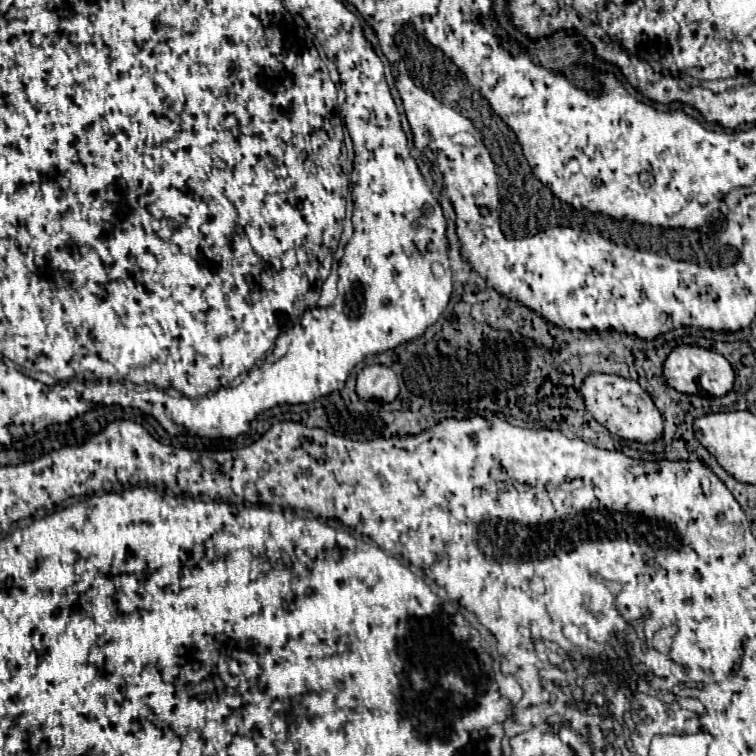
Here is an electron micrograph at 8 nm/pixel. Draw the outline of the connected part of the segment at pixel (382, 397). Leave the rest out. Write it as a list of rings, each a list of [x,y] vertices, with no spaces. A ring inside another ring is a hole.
[[[382,364],[366,366],[358,374],[356,394],[362,400],[392,402],[398,396],[398,380],[396,380],[396,374],[390,368],[382,366]]]

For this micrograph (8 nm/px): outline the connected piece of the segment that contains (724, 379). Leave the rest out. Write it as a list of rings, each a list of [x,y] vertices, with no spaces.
[[[698,346],[674,348],[664,362],[664,376],[674,390],[684,394],[694,394],[694,396],[708,392],[708,396],[720,398],[720,396],[726,396],[734,386],[734,370],[730,362],[722,354],[706,350],[706,348],[698,348]]]

